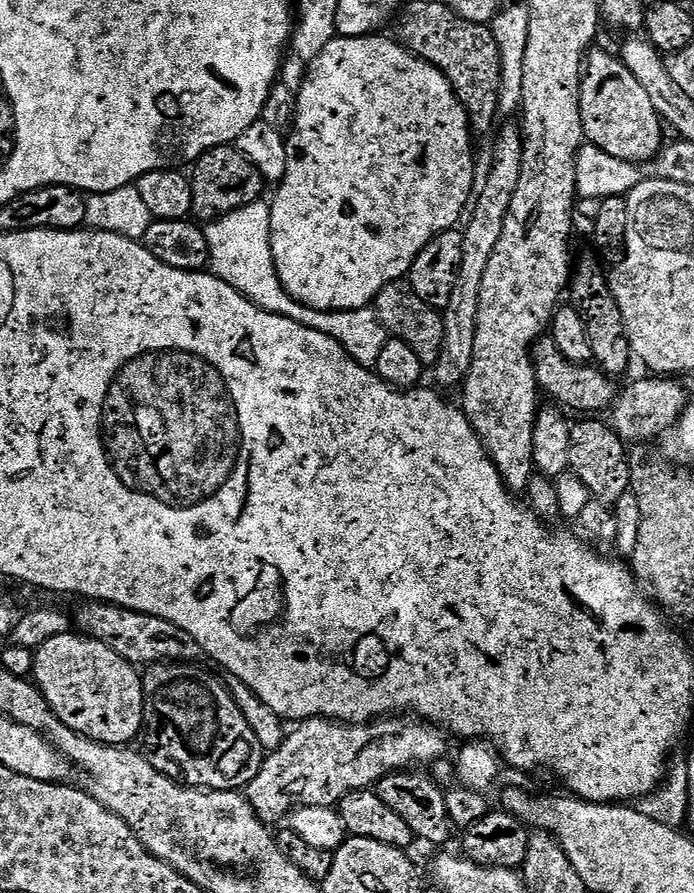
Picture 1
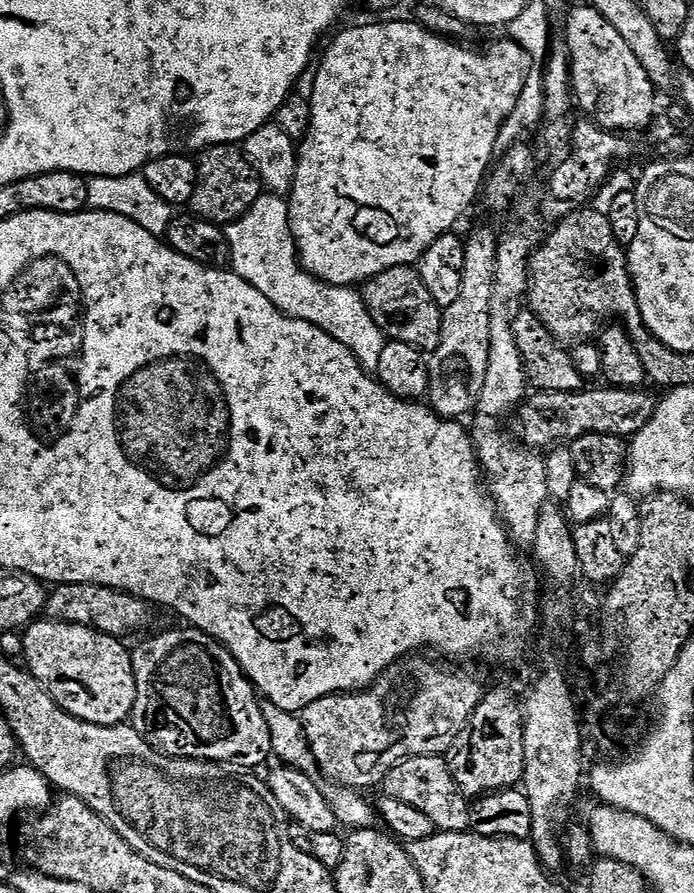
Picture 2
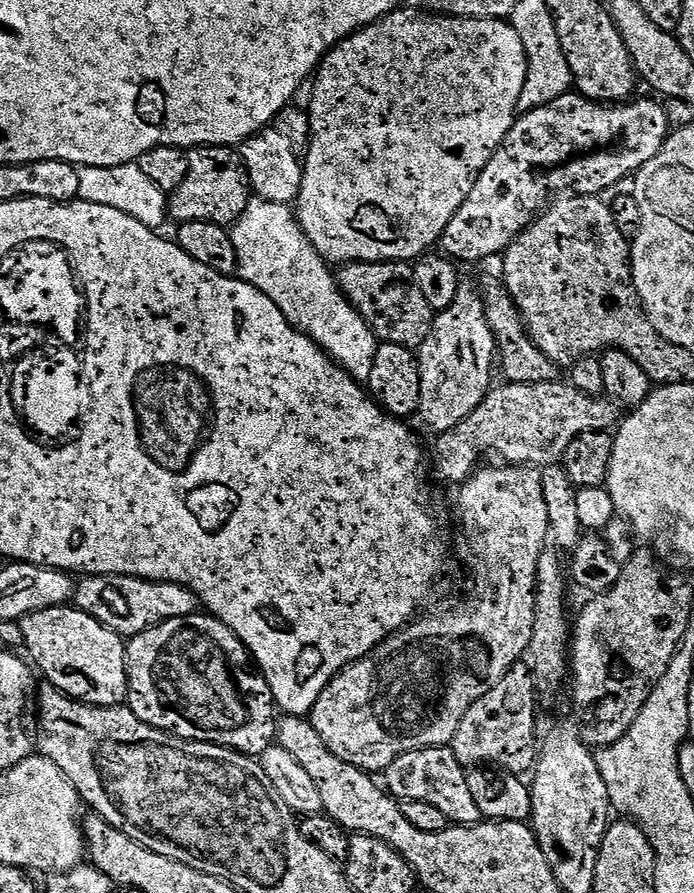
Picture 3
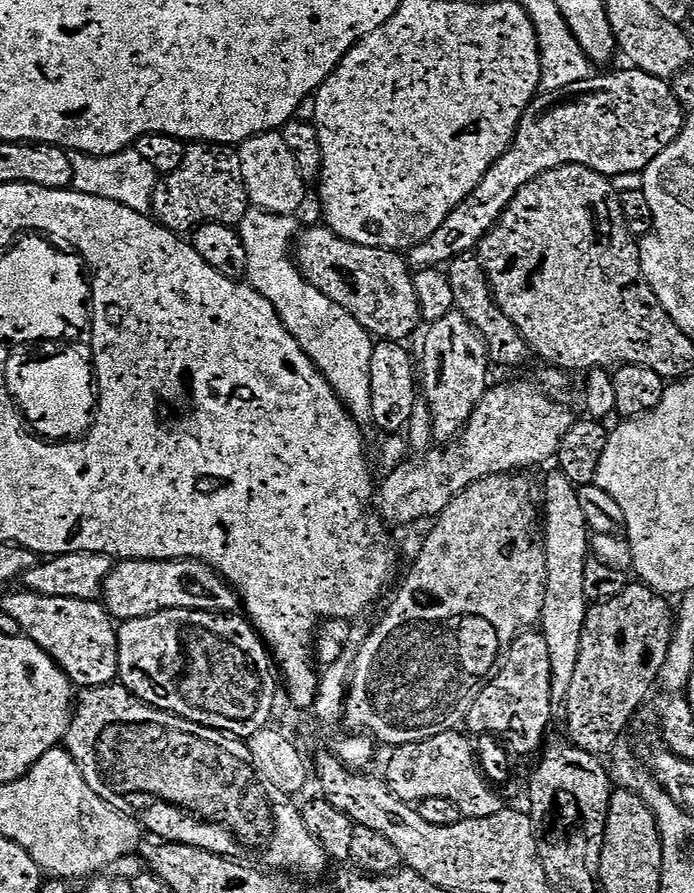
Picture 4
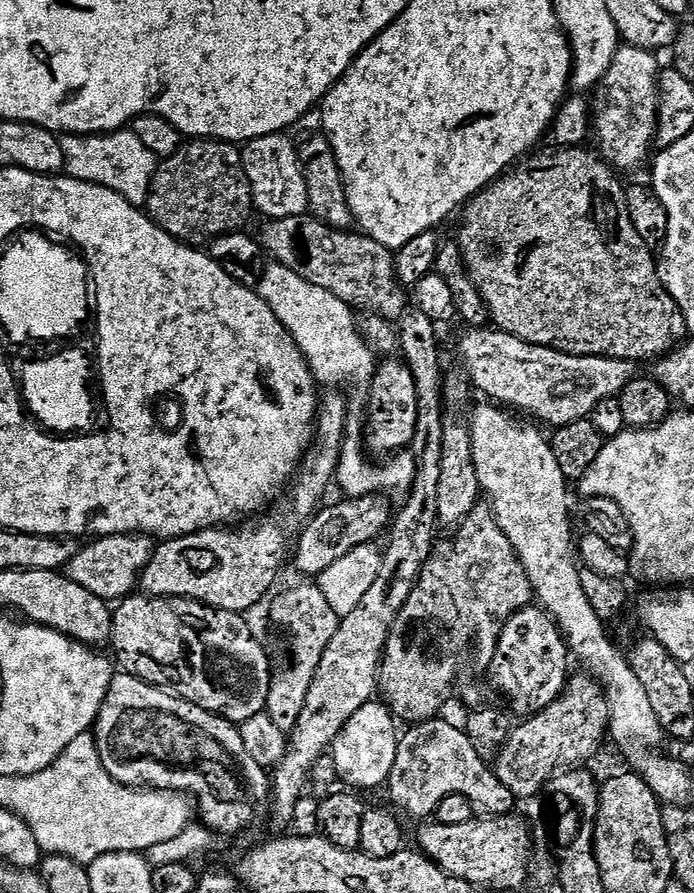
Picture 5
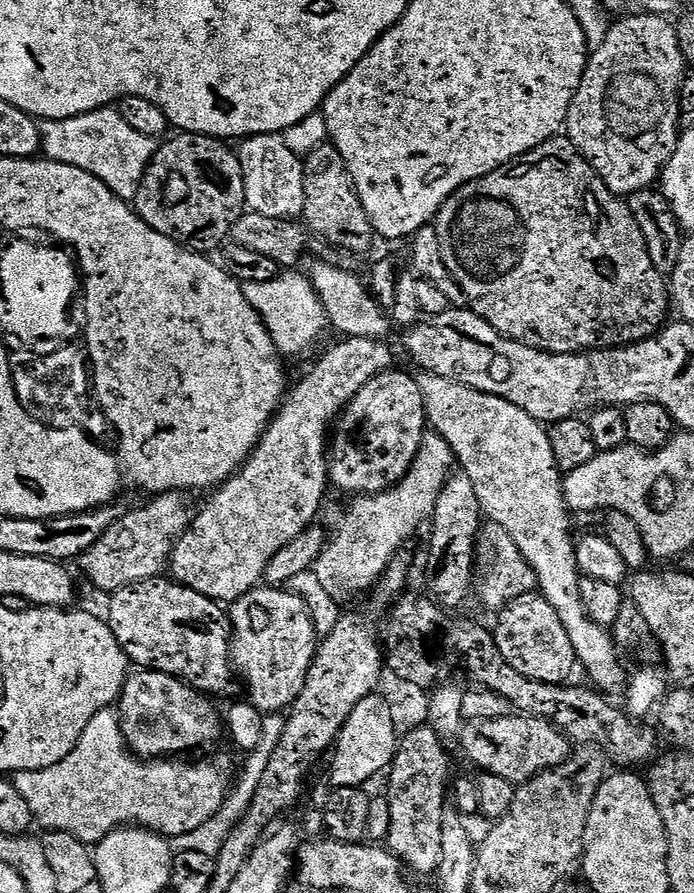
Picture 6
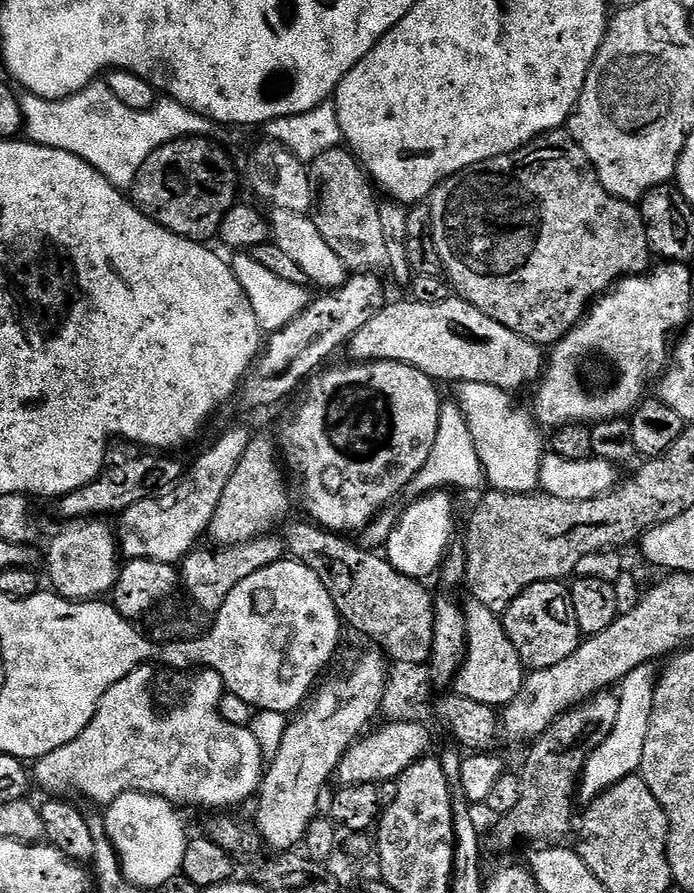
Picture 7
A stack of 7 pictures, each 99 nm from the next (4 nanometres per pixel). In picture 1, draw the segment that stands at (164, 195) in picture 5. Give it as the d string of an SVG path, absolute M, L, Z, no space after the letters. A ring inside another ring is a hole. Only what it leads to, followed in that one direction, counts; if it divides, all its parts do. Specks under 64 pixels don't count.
M223 144L211 148L206 154L198 157L190 168L194 202L192 211L200 222L211 222L220 216L230 214L247 204L253 204L265 194L266 181L259 172L258 166L248 156L244 156L236 146Z

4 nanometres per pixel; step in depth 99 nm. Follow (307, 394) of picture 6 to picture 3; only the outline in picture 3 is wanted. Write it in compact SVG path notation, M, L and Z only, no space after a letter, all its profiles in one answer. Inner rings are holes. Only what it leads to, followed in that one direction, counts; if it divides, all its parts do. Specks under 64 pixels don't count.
M84 576L76 586L74 607L90 614L90 618L98 618L102 626L110 626L120 636L131 638L167 620L193 615L198 597L180 584L163 584L137 576Z

